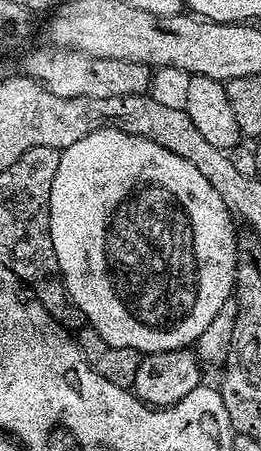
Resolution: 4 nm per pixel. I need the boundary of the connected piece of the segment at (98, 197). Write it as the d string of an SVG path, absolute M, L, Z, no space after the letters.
M115 128L95 129L91 135L71 143L71 147L61 150L59 171L55 171L55 183L51 183L51 243L55 247L55 259L59 259L61 274L65 280L71 299L83 311L88 328L99 331L111 347L131 347L142 355L190 348L207 331L211 319L219 312L219 307L234 296L234 281L237 271L238 234L233 234L235 218L223 203L219 191L207 183L207 178L187 159L179 159L167 147L159 147L151 139L127 135Z

